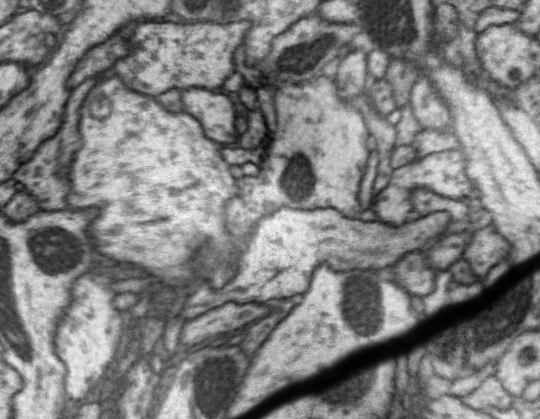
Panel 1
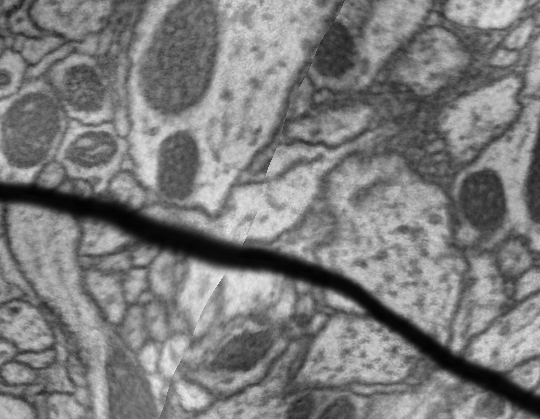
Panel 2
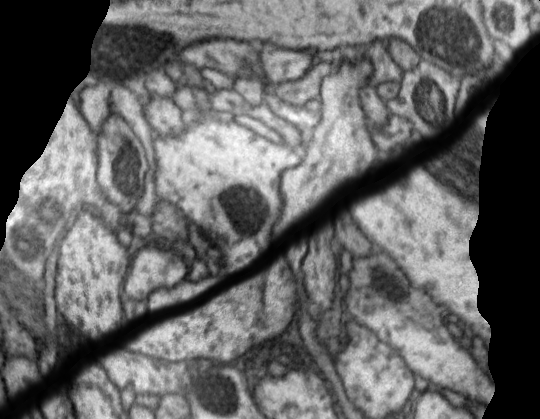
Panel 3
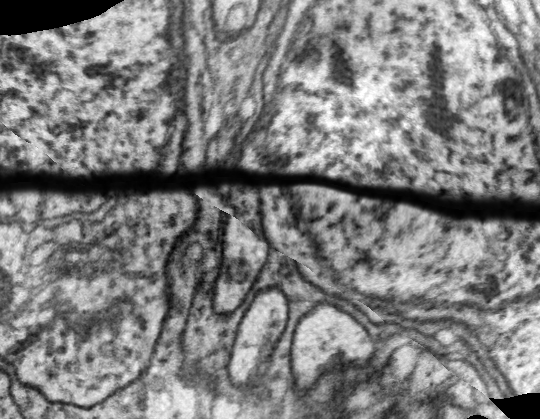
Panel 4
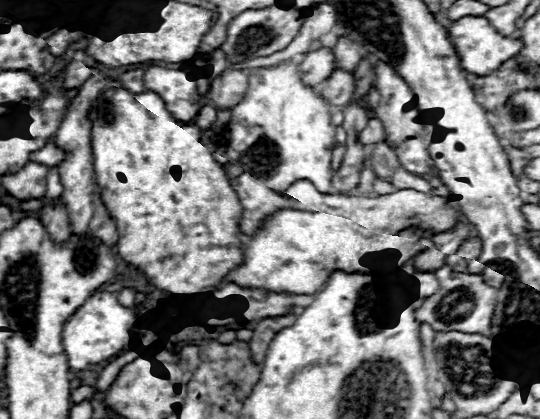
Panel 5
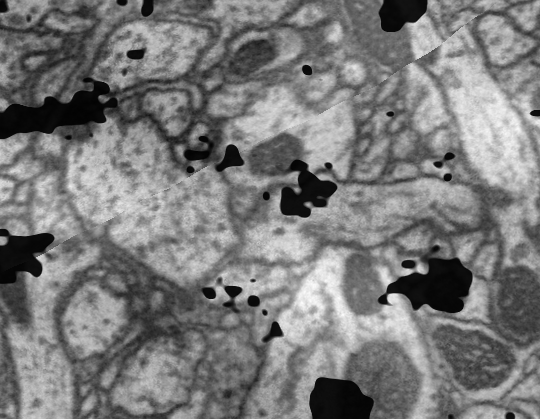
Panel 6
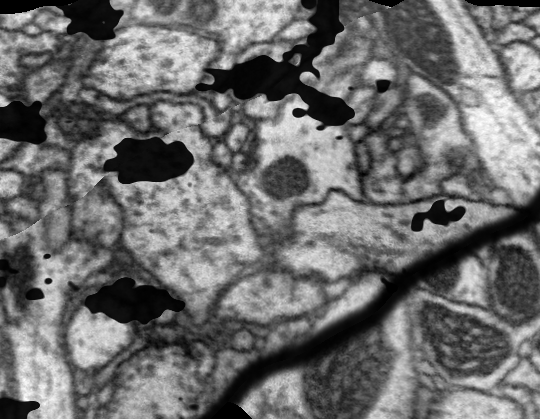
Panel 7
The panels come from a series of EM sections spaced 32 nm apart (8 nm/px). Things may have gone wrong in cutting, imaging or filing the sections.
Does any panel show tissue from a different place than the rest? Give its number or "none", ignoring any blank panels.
4

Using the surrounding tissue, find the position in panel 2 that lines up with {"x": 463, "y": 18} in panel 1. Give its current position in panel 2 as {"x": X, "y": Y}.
{"x": 64, "y": 364}

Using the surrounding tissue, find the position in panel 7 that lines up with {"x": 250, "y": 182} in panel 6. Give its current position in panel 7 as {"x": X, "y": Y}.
{"x": 267, "y": 198}

